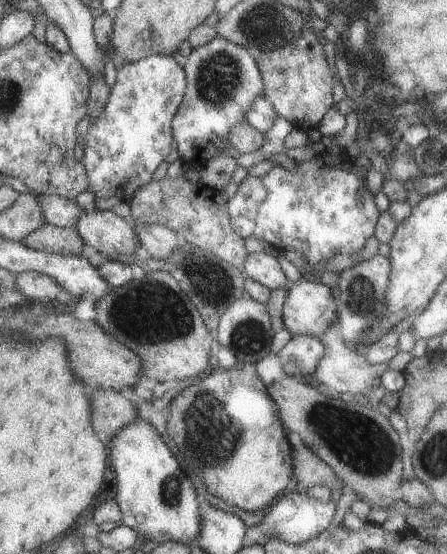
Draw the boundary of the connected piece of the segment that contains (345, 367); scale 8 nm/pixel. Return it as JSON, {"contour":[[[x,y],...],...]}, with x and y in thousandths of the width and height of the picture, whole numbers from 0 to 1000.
{"contour":[[[752,567],[747,583],[738,585],[738,594],[729,596],[729,601],[714,608],[720,621],[725,621],[725,644],[711,653],[711,661],[702,664],[702,671],[694,679],[696,684],[727,695],[747,713],[774,718],[803,718],[805,711],[814,711],[819,704],[828,704],[832,693],[846,690],[841,682],[850,682],[864,668],[902,670],[926,648],[917,635],[893,635],[872,653],[832,661],[832,657],[823,657],[814,650],[812,639],[796,635],[787,626],[779,626],[774,617],[761,610],[761,599],[752,599],[749,592],[754,585],[756,567]]]}

